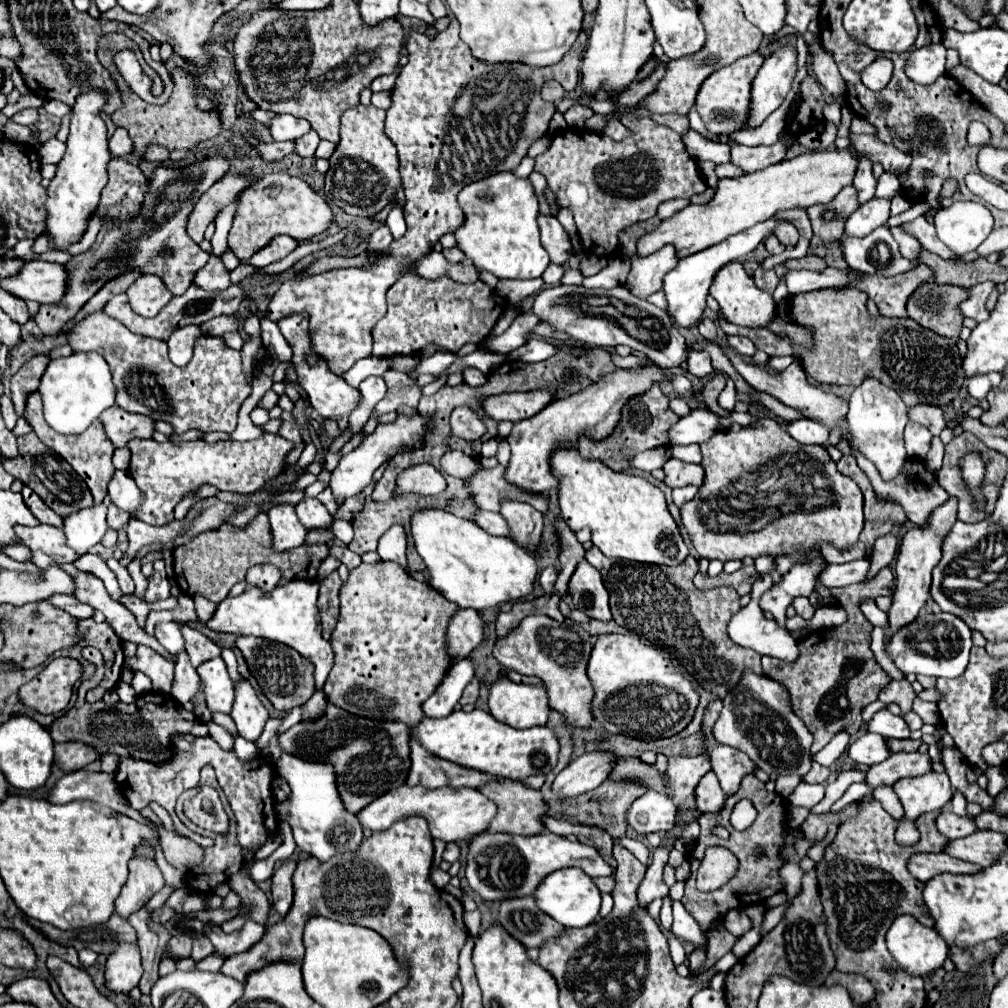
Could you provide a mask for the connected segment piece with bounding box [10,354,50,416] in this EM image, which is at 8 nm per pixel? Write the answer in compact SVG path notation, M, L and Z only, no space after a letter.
M46 354L34 356L32 360L28 360L28 362L10 378L12 402L14 402L14 410L16 410L18 416L22 416L22 412L24 412L26 396L38 388L40 376L44 374L48 362L50 362L50 358L48 358Z

